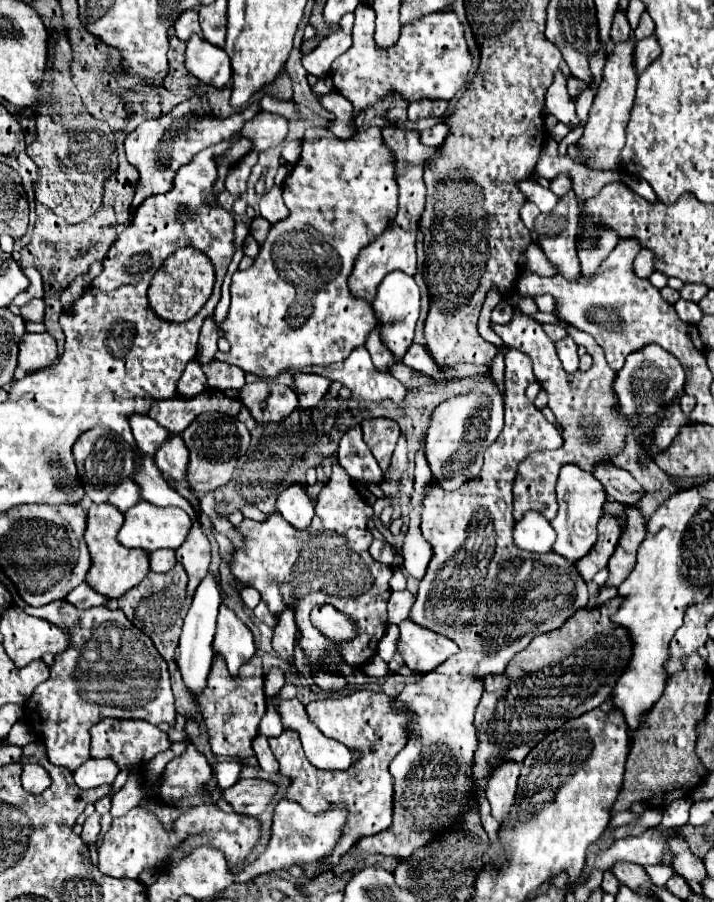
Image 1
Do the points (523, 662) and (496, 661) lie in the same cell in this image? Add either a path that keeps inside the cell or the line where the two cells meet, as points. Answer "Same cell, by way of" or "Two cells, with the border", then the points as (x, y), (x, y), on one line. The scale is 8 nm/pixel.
Two cells, with the border (484, 686), (484, 677), (504, 674), (511, 660), (519, 652), (526, 650), (527, 646), (530, 646), (531, 642), (536, 638)

